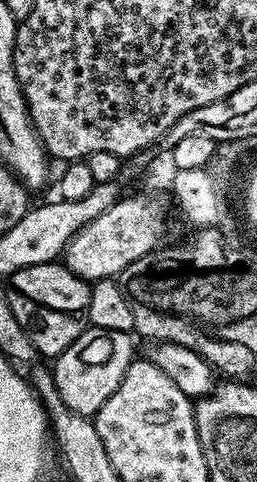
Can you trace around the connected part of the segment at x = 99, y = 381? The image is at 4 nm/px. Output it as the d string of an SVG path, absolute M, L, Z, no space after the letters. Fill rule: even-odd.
M89 326L79 338L75 338L75 342L71 342L71 346L67 346L67 350L56 357L51 368L52 374L67 407L81 416L96 417L103 402L115 394L119 382L123 382L123 374L135 359L132 339L134 337L128 332Z

